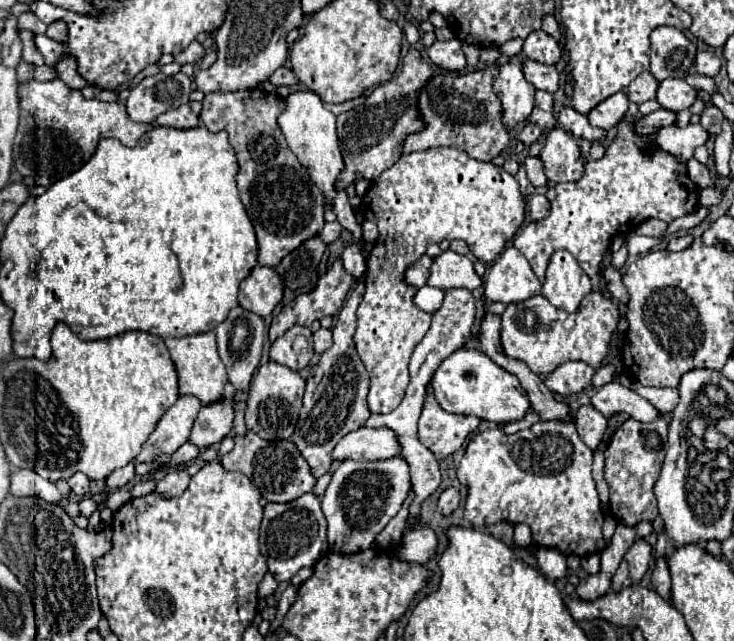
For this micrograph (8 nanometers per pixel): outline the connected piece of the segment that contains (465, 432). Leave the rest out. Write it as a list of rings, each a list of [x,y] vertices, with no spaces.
[[[426,385],[424,407],[418,419],[418,439],[434,453],[438,461],[458,451],[466,437],[478,429],[478,425],[480,419],[474,415],[444,411],[434,397],[432,385]]]

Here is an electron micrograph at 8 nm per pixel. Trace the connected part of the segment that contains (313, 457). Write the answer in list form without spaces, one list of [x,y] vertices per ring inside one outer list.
[[[358,281],[340,311],[336,325],[332,327],[334,345],[320,355],[320,361],[310,369],[310,375],[306,379],[304,405],[300,409],[300,419],[292,435],[292,441],[296,443],[298,451],[304,455],[304,459],[308,461],[316,477],[322,477],[330,469],[332,447],[348,431],[356,431],[364,427],[364,423],[370,417],[370,409],[366,405],[370,379],[352,341],[354,329],[356,329],[356,309],[362,297],[364,297],[364,281]]]

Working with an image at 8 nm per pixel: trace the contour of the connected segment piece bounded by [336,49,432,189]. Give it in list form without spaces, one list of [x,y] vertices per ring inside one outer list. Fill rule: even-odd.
[[[410,49],[400,63],[400,69],[392,79],[372,89],[366,101],[348,113],[340,113],[336,127],[344,157],[344,171],[340,173],[338,187],[346,189],[358,179],[376,179],[382,171],[392,167],[402,155],[402,143],[408,135],[424,129],[424,121],[418,113],[418,93],[432,77],[432,67],[420,57],[416,49]]]

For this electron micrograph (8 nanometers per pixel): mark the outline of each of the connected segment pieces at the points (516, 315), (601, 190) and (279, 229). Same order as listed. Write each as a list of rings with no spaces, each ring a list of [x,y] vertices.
[[[592,291],[584,297],[580,309],[574,313],[574,327],[566,329],[564,321],[568,319],[568,313],[550,305],[546,297],[536,295],[524,303],[512,303],[506,307],[500,317],[500,343],[506,357],[524,361],[536,375],[548,375],[566,361],[584,361],[598,369],[602,365],[602,359],[608,355],[608,345],[612,333],[616,331],[618,317],[620,311],[616,303],[602,293]]]
[[[622,119],[616,129],[618,135],[606,149],[606,155],[598,161],[588,159],[580,181],[558,183],[554,187],[556,199],[552,201],[550,215],[522,227],[514,239],[514,247],[528,259],[540,281],[544,281],[552,253],[560,249],[570,251],[580,267],[594,277],[600,271],[610,237],[630,233],[650,217],[672,223],[696,209],[698,187],[688,179],[686,163],[680,163],[674,155],[654,149],[656,131],[648,135],[648,139],[640,139],[638,135],[632,135],[628,119]]]
[[[248,89],[236,93],[208,93],[202,101],[202,111],[200,111],[200,121],[202,125],[206,125],[208,131],[218,133],[220,129],[226,129],[230,135],[230,145],[236,151],[240,167],[236,175],[236,185],[240,191],[242,205],[254,225],[258,239],[258,263],[268,267],[276,267],[282,257],[286,257],[306,239],[312,239],[316,233],[320,233],[320,227],[324,227],[324,197],[320,195],[320,189],[312,183],[312,179],[306,175],[306,169],[300,167],[296,155],[288,149],[284,135],[276,123],[278,115],[284,109],[286,101],[276,93]]]

